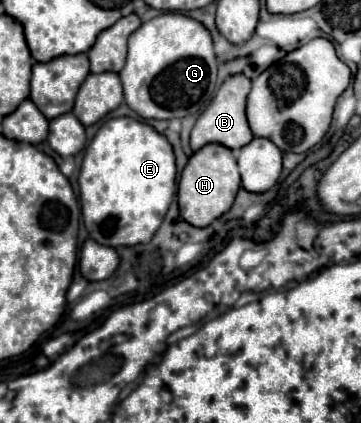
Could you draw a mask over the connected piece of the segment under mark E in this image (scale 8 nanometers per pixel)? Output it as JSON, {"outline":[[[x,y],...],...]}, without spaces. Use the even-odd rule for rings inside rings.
{"outline":[[[113,117],[103,123],[85,149],[79,173],[83,223],[101,245],[149,243],[165,219],[175,195],[175,155],[165,135],[133,117]]]}

